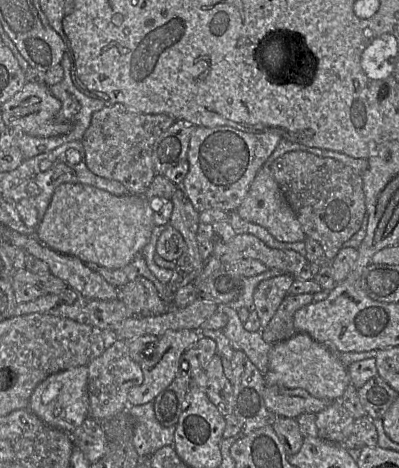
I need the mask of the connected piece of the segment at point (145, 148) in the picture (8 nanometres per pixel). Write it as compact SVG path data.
M120 103L104 106L93 113L81 139L87 168L100 177L122 183L127 194L144 195L156 175L152 158L154 144L175 121L168 114L142 114Z

